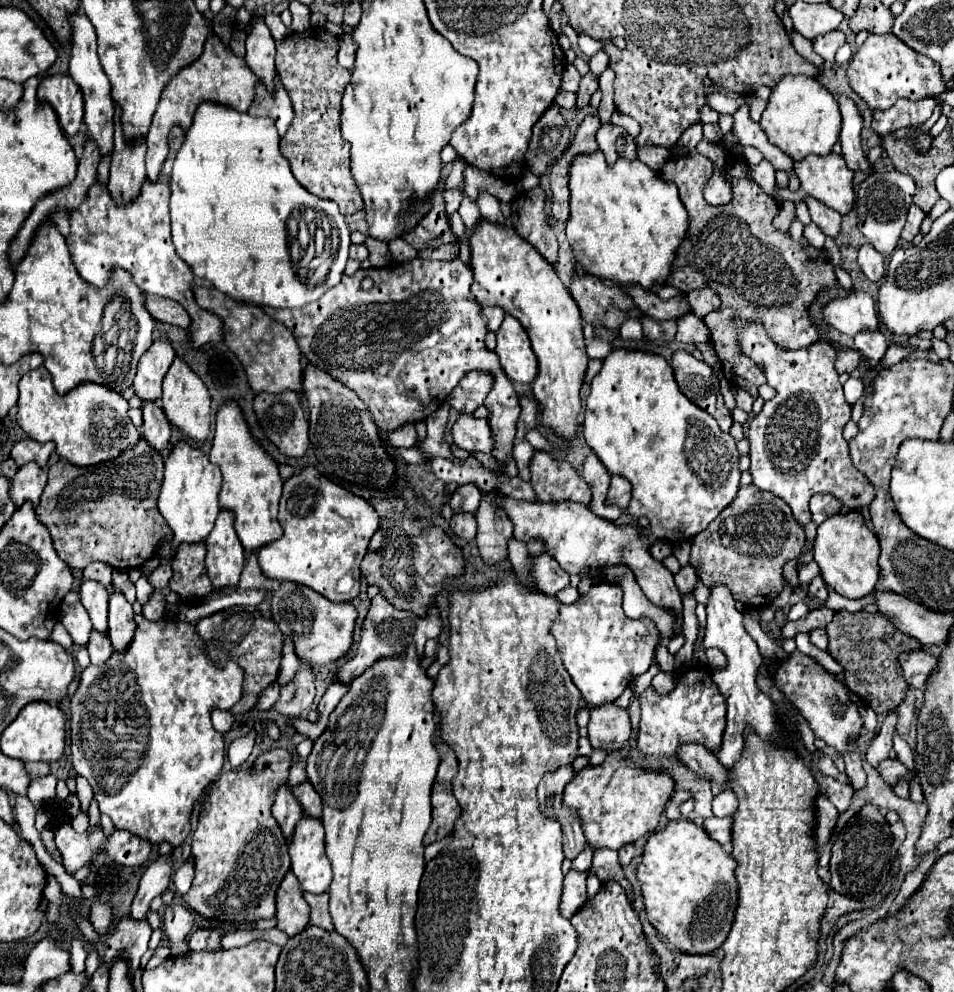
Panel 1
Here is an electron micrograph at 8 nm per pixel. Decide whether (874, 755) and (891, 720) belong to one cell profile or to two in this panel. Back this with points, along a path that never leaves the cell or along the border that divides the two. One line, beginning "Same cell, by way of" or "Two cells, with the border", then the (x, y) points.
Same cell, by way of (883, 738)

